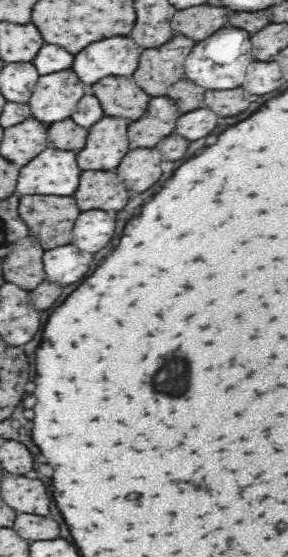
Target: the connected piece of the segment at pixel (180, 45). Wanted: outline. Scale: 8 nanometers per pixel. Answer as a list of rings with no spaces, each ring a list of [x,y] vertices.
[[[178,34],[178,36],[174,36],[168,44],[160,46],[160,48],[144,50],[142,56],[140,56],[140,66],[138,66],[138,70],[134,72],[136,84],[138,84],[144,92],[148,92],[150,96],[166,96],[166,94],[168,94],[168,88],[170,88],[174,82],[178,82],[178,80],[184,78],[184,60],[186,60],[186,56],[190,54],[192,46],[194,46],[194,40],[190,40],[190,38],[182,36],[182,34]]]

